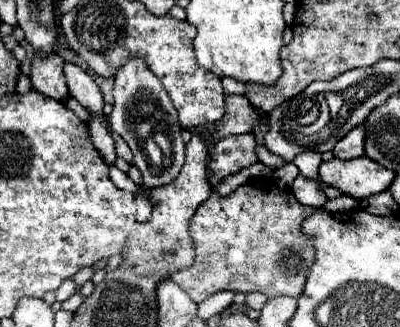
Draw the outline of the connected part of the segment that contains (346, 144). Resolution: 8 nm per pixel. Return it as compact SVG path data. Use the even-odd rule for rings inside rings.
M359 124L355 126L343 140L337 142L337 146L333 148L333 154L341 160L351 160L351 158L359 158L365 154L365 126Z

